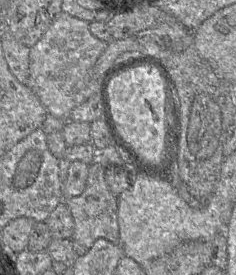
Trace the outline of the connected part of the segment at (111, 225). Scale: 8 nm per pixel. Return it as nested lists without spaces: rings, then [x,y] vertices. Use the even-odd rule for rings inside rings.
[[[99,161],[89,165],[85,190],[79,196],[65,199],[74,220],[74,232],[71,241],[76,257],[82,256],[99,238],[104,238],[115,245],[121,245],[118,225],[118,198],[108,188],[105,180],[106,166]]]

